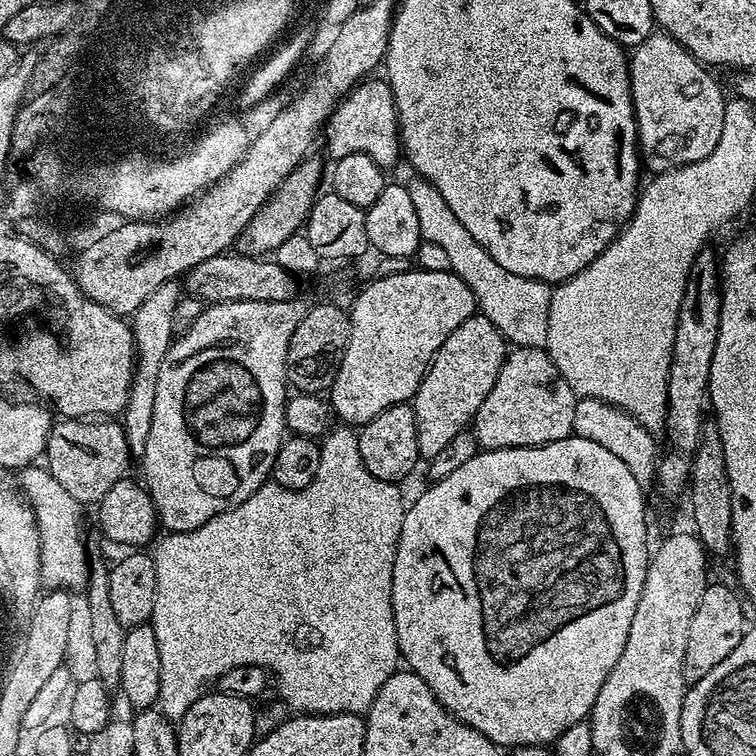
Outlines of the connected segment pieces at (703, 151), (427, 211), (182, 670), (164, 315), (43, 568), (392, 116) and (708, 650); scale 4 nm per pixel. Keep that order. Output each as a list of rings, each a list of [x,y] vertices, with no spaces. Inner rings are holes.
[[[654,30],[633,49],[629,72],[637,143],[645,167],[655,174],[706,158],[721,137],[727,104],[714,74],[663,30]]]
[[[412,178],[406,184],[410,194],[410,202],[414,202],[414,211],[418,214],[418,230],[420,231],[421,241],[429,240],[434,242],[434,246],[442,246],[443,252],[446,253],[450,261],[450,270],[470,290],[476,299],[477,309],[498,330],[503,334],[509,345],[517,348],[544,348],[546,342],[546,326],[550,322],[550,298],[552,297],[553,285],[544,283],[543,280],[534,278],[522,278],[518,274],[510,274],[474,238],[470,235],[470,230],[454,218],[454,210],[446,206],[446,198],[438,194],[438,190],[429,182]]]
[[[336,426],[329,427],[319,441],[320,457],[318,458],[318,474],[314,474],[314,482],[310,482],[310,486],[306,486],[302,490],[294,490],[293,488],[283,488],[282,485],[275,482],[263,484],[254,494],[250,494],[250,498],[246,498],[238,506],[234,506],[230,510],[226,510],[222,514],[218,514],[214,518],[210,518],[210,522],[206,522],[202,526],[198,526],[189,532],[174,532],[165,535],[165,540],[157,546],[156,552],[152,556],[154,562],[154,570],[158,578],[158,594],[154,594],[154,610],[152,611],[152,619],[150,621],[156,641],[158,642],[158,658],[162,658],[162,678],[160,679],[160,698],[158,707],[169,720],[179,722],[186,714],[186,710],[190,710],[190,706],[194,706],[194,702],[198,702],[198,698],[204,695],[209,686],[215,685],[219,681],[222,674],[226,674],[226,670],[234,670],[234,666],[262,666],[268,669],[269,673],[274,677],[274,688],[277,688],[279,699],[288,705],[289,709],[296,714],[342,714],[343,712],[355,712],[357,714],[367,713],[368,708],[374,702],[374,698],[378,698],[378,690],[382,686],[382,682],[386,682],[386,678],[390,678],[398,671],[398,665],[401,663],[400,647],[398,646],[398,630],[394,626],[394,606],[392,605],[392,571],[394,570],[394,558],[396,557],[396,547],[400,541],[402,534],[402,522],[406,511],[406,499],[400,493],[401,485],[399,483],[391,484],[382,478],[374,478],[374,474],[370,474],[370,470],[366,470],[366,462],[362,462],[362,450],[358,450],[358,432],[352,426]]]
[[[179,279],[167,280],[130,317],[132,337],[136,343],[136,370],[132,373],[132,385],[128,395],[128,405],[122,413],[122,423],[129,453],[133,457],[143,457],[146,438],[150,435],[150,422],[154,420],[154,393],[158,390],[158,370],[172,345],[175,328],[174,308],[182,297],[182,284]]]
[[[29,466],[19,469],[22,495],[34,510],[40,535],[40,583],[45,589],[83,589],[88,583],[89,553],[84,553],[84,532],[80,529],[82,505],[49,474],[47,467]]]
[[[365,78],[336,105],[332,115],[328,117],[326,125],[326,136],[328,132],[328,152],[333,161],[346,158],[346,154],[366,154],[374,158],[378,167],[385,170],[391,169],[391,164],[401,163],[402,149],[400,146],[400,120],[396,116],[396,103],[392,98],[392,91],[387,79],[372,80],[376,78]]]
[[[716,582],[709,583],[708,589],[698,602],[698,610],[694,610],[690,634],[686,638],[686,654],[682,662],[685,685],[691,686],[706,678],[706,674],[710,674],[710,670],[714,670],[714,666],[718,666],[718,662],[722,662],[722,658],[726,658],[726,654],[730,654],[730,650],[734,650],[734,646],[742,642],[746,631],[746,623],[744,624],[746,604],[738,595],[737,589],[732,588]]]

